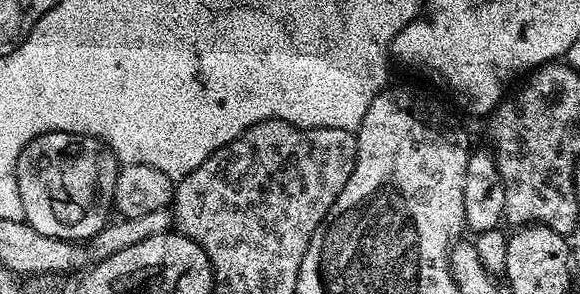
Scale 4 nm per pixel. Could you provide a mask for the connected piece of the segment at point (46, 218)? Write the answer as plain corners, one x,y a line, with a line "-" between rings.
46,133
33,139
17,159
17,191
23,204
23,220
41,231
41,235
62,241
86,243
109,224
115,204
117,175
121,165
114,153
96,137
82,137
76,133

